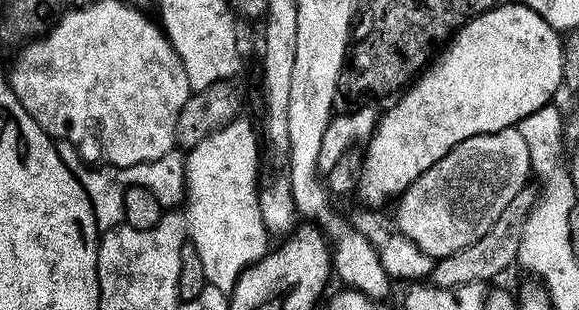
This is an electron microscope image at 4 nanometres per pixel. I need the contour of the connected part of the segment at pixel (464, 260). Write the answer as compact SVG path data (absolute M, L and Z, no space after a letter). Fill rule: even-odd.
M529 189L520 191L516 200L512 200L512 204L508 204L508 208L504 208L498 223L483 238L476 240L476 244L468 244L468 248L460 248L460 252L452 252L452 256L437 259L429 281L445 290L473 282L489 284L493 278L500 277L510 265L514 266L518 261L520 240L524 232L526 217L529 216L536 201L535 195L533 193L530 195L530 193Z

